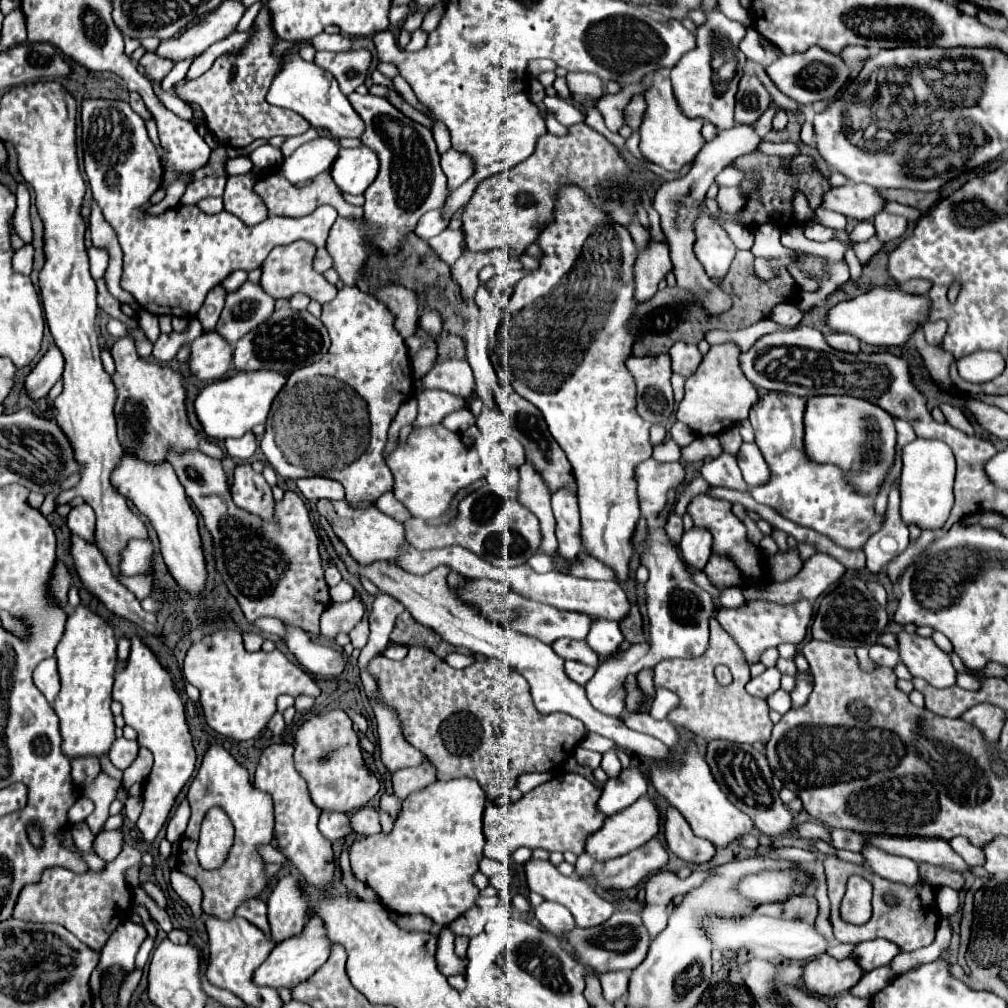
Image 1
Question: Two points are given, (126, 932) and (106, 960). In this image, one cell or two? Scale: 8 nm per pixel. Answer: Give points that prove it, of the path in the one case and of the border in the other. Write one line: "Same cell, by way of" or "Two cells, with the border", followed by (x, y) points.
Same cell, by way of (117, 946)

